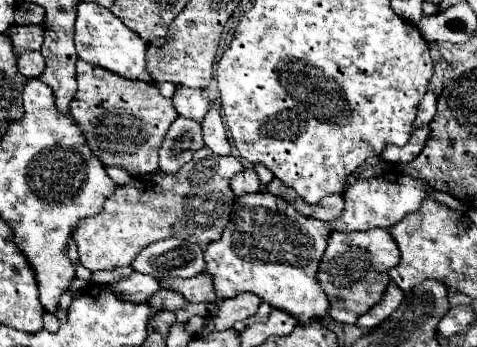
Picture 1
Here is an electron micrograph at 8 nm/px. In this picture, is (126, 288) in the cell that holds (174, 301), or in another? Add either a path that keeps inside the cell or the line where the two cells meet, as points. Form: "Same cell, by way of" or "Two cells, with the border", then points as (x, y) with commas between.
Two cells, with the border (147, 304), (148, 300), (150, 299), (150, 296), (153, 296), (158, 290), (160, 290), (161, 287)

